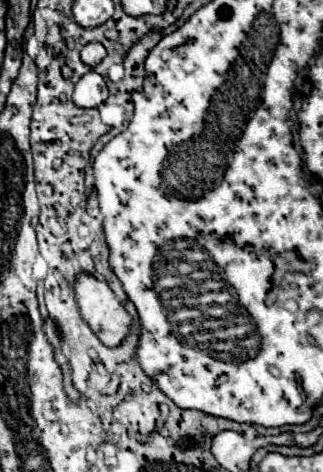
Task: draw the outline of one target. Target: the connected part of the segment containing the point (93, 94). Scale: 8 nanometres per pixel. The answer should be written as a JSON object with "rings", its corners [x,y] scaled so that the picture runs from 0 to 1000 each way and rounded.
{"rings":[[[276,150],[269,159],[257,159],[238,172],[238,180],[226,189],[226,218],[238,227],[263,227],[263,231],[307,227],[325,218],[331,201],[337,201],[337,193],[331,193],[325,167],[307,155]]]}

